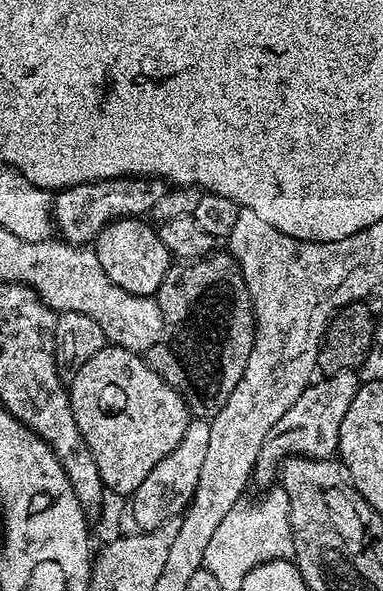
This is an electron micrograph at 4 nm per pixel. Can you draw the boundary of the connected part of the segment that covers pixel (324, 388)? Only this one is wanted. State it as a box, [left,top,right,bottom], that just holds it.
[251,371,361,486]

